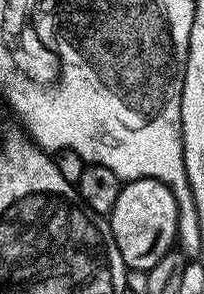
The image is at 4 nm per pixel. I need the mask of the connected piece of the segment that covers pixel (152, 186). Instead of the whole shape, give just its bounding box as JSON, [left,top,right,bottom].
[108,178,180,272]

